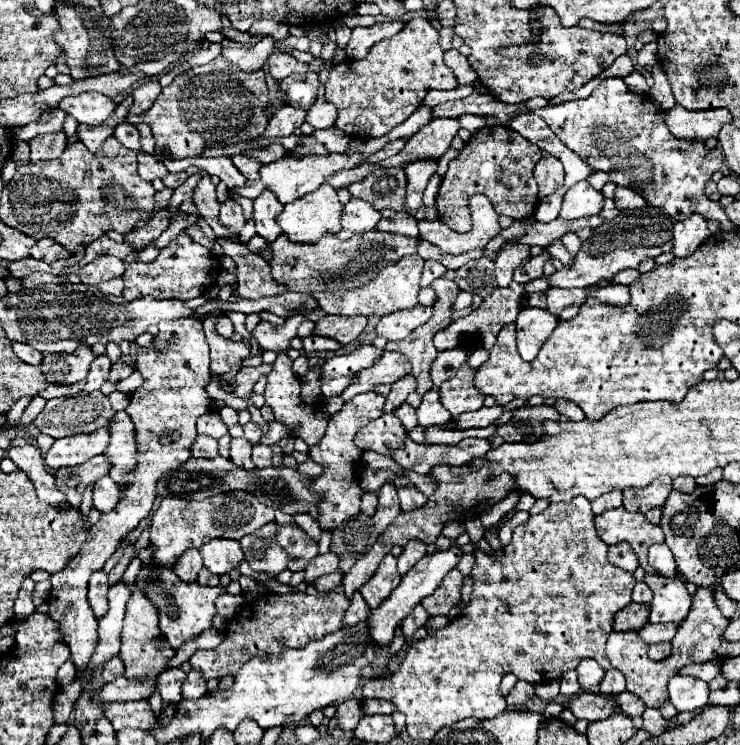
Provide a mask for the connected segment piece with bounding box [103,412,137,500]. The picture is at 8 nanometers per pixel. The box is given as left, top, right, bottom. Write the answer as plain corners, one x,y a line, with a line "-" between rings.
117,412
111,422
111,442
103,452
109,458
111,470
109,476
119,484
119,500
125,496
125,488
131,484
127,478
137,466
135,450
135,428
127,412

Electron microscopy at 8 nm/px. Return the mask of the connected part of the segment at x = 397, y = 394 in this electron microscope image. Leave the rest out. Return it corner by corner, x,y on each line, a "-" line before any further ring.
407,376
407,378
401,378
399,382
395,382
391,386
391,394
387,396
387,402
385,402
385,412
393,412
397,406
401,406
405,402
405,398
415,392
415,378
413,376

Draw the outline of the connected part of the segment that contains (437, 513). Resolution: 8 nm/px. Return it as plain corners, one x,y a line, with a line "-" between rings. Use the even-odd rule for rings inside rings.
435,466
429,472
429,476
433,476
439,482
439,486
437,486
435,494
429,498
429,502
421,510
399,514
391,522
391,526
385,530
385,534
379,536
379,540
373,544
373,548
361,560
357,560
357,564
351,568
349,574
345,574
345,578
343,578
343,594
349,600
353,598
353,592
357,592
365,582
369,582
369,578
375,574
381,558
385,554
389,554
395,544
405,546
413,538
417,538
417,540
421,540
425,544
433,544
439,538
441,528
447,522
453,522
453,520
465,522
469,518
473,518
473,516
483,514
487,508
491,508
493,504
501,502
509,494
509,490
513,488
513,478
509,478
509,474
501,474
499,478
491,478
489,470
485,470
485,468
471,468
471,472
467,472
467,466
461,466
461,468

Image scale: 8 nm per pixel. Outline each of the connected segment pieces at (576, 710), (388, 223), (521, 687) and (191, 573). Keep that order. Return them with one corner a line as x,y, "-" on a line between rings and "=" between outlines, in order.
577,694
569,700
563,702
563,706
567,710
571,710
575,714
575,718
579,720
587,720
587,722
597,722
597,720
605,720
607,716
611,716
617,708
615,696
607,698
603,694
=
401,212
401,214
397,214
395,218
389,218
389,220
383,218
377,224
377,230
405,234
405,236
417,236
417,220
413,216
409,216
407,212
=
519,680
513,690
509,692
507,696
507,704
509,706
519,706
519,704
525,704
527,700
531,700
535,696
535,686
525,682
525,680
=
187,550
187,552
181,556
181,560
177,562
175,574
177,574
183,582
195,582
201,568
203,568
203,558
201,558
199,550

